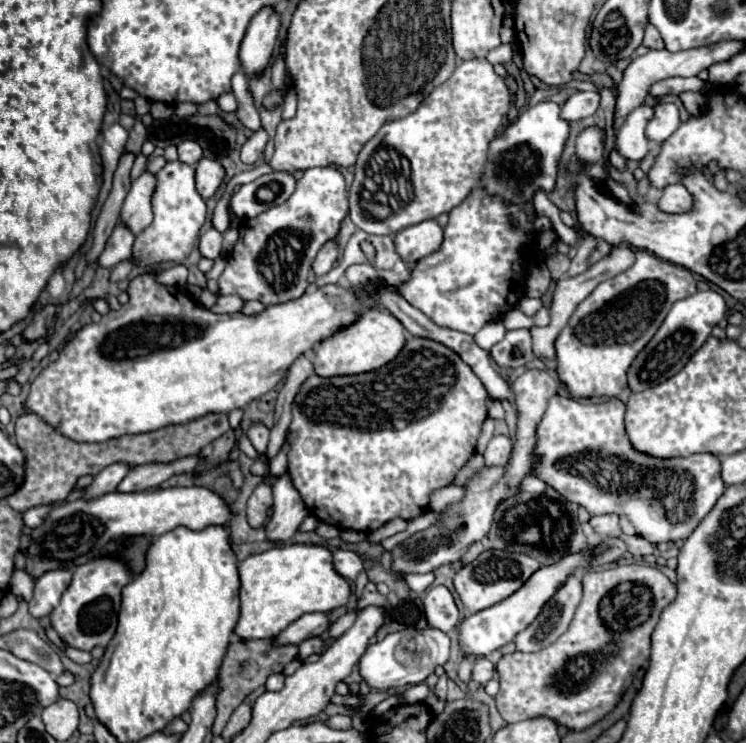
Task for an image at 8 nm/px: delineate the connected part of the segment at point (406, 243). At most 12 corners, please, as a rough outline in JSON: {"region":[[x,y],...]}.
{"region":[[431,219],[399,231],[395,251],[405,263],[437,251],[443,229]]}

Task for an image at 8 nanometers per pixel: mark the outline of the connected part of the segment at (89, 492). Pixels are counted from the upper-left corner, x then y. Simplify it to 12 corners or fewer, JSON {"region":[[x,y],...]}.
{"region":[[129,463],[105,467],[85,489],[87,499],[111,493],[131,471]]}

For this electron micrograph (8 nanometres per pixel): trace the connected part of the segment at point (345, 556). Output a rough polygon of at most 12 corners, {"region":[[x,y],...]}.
{"region":[[333,551],[337,573],[355,581],[363,569],[357,553]]}

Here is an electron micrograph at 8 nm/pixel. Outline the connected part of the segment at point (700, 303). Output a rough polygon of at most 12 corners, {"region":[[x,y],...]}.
{"region":[[711,289],[677,301],[629,367],[631,391],[685,367],[727,313]]}

